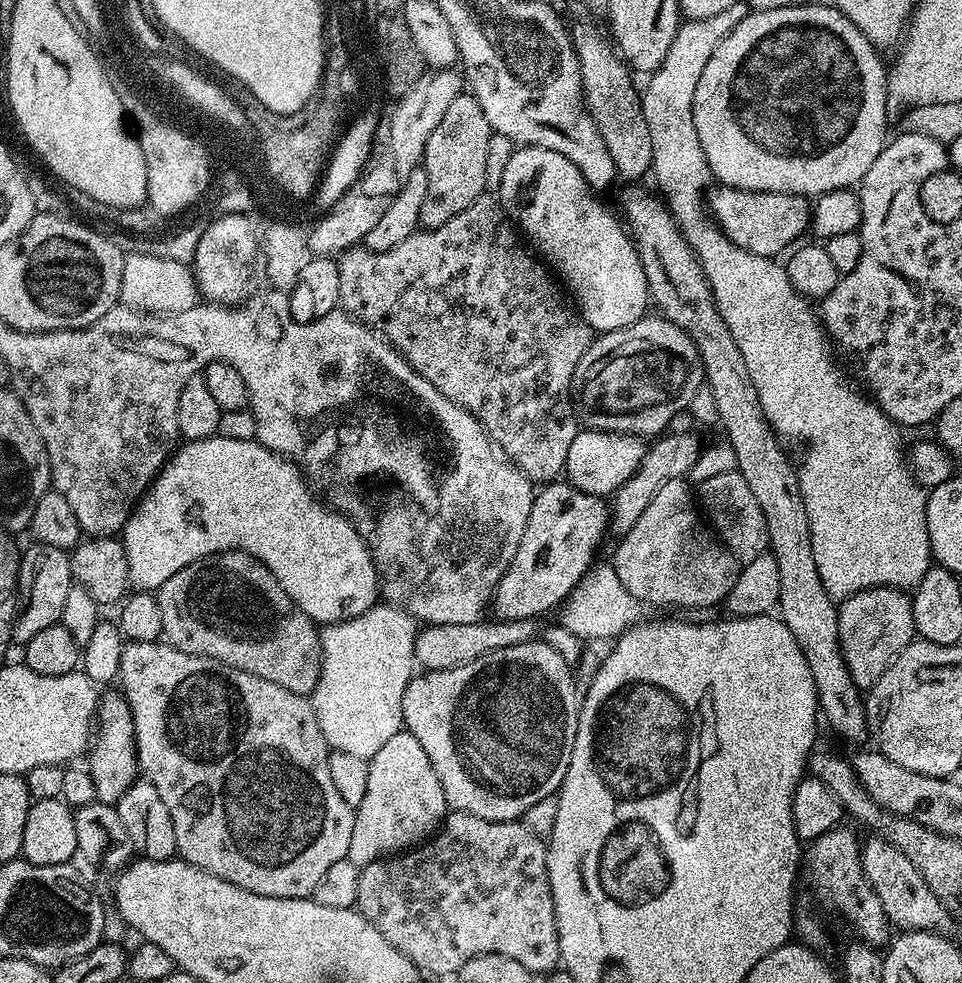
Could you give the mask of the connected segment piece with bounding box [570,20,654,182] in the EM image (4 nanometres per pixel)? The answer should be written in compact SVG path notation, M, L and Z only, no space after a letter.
M586 21L571 25L570 35L580 67L584 105L592 115L598 134L602 134L602 142L606 142L606 151L614 162L616 175L624 182L643 181L640 179L652 171L654 146L650 146L650 130L642 114L641 93L632 85L633 73L613 43L606 38L603 40Z

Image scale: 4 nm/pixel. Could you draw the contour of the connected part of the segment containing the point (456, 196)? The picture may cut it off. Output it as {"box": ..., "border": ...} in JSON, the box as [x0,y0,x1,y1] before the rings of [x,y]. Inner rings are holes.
{"box":[420,94,493,230],"border":[[[471,94],[456,96],[442,122],[438,123],[430,138],[425,142],[422,167],[426,174],[426,198],[420,207],[420,228],[427,230],[450,222],[454,214],[462,214],[478,197],[485,195],[484,183],[489,183],[486,174],[486,154],[489,153],[490,138],[493,134],[482,106]]]}

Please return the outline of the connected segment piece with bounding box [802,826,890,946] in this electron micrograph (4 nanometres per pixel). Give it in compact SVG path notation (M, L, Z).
M844 827L831 828L807 845L802 856L802 884L804 880L814 903L837 912L865 944L887 945L890 925L886 910L882 910L882 902L878 902L878 894L874 894L862 868L861 837L856 837L850 829Z

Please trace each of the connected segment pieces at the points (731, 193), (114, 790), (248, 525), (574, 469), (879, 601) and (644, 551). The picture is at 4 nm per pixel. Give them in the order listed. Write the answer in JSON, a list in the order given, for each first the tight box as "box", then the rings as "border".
[{"box":[710,186,812,258],"border":[[[720,186],[717,189],[717,192],[713,191],[710,196],[711,219],[724,236],[730,238],[734,246],[742,246],[742,250],[776,258],[781,255],[779,252],[783,248],[791,249],[801,239],[799,236],[804,231],[806,233],[809,231],[812,223],[812,204],[807,196],[781,192],[755,192],[727,186]]]},{"box":[86,695,138,805],"border":[[[123,695],[103,697],[102,715],[98,720],[98,735],[87,753],[86,767],[94,778],[96,799],[101,804],[116,805],[118,798],[122,798],[128,787],[136,783],[138,779],[136,730],[132,710]]]},{"box":[122,434,378,625],"border":[[[217,434],[207,436],[204,440],[190,440],[181,443],[168,457],[163,468],[160,469],[160,473],[153,480],[152,485],[148,487],[148,491],[140,497],[139,504],[132,511],[132,516],[124,527],[122,539],[126,550],[126,562],[130,562],[130,578],[128,581],[131,587],[138,592],[155,593],[166,582],[166,578],[174,578],[174,574],[178,574],[178,570],[219,552],[239,550],[248,552],[257,560],[263,562],[270,570],[270,574],[274,574],[274,578],[278,578],[282,590],[286,590],[286,594],[290,594],[292,601],[317,625],[337,624],[343,620],[361,616],[367,608],[371,608],[378,600],[378,573],[376,564],[372,560],[371,551],[364,537],[360,535],[357,525],[349,517],[329,507],[323,499],[321,499],[322,501],[316,500],[315,494],[308,487],[310,487],[310,484],[303,471],[289,457],[278,452],[271,452],[257,439],[238,442],[234,438],[226,438]]]},{"box":[566,431,646,497],"border":[[[577,431],[574,442],[570,446],[570,454],[566,465],[566,476],[578,490],[591,496],[611,497],[638,470],[644,458],[646,444],[641,437],[619,432]]]},{"box":[838,588,917,690],"border":[[[867,588],[839,601],[838,607],[840,609],[838,638],[840,639],[840,649],[844,655],[844,661],[850,670],[850,678],[854,678],[854,682],[862,690],[871,689],[872,685],[878,682],[878,678],[882,678],[884,671],[892,665],[893,658],[907,644],[917,639],[909,593],[898,588]]]},{"box":[610,479,741,608],"border":[[[687,479],[664,483],[658,494],[650,498],[650,506],[642,510],[642,518],[634,522],[629,532],[623,533],[616,553],[610,557],[612,568],[618,574],[618,582],[622,582],[622,586],[630,590],[630,594],[634,594],[641,605],[673,604],[676,608],[712,608],[730,594],[740,574],[741,565],[702,519],[694,499],[693,485],[691,488],[688,483]]]}]

